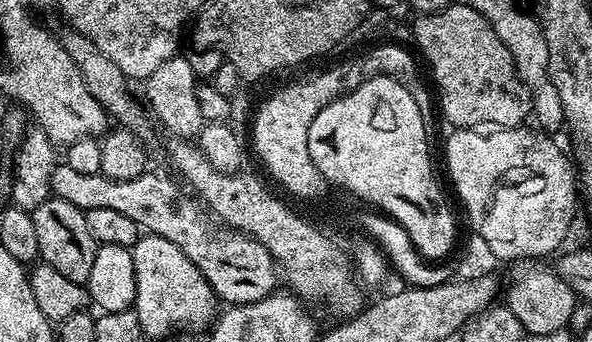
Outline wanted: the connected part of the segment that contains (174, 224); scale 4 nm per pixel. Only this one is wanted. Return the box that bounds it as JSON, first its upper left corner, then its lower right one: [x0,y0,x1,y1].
[51,162,281,305]

